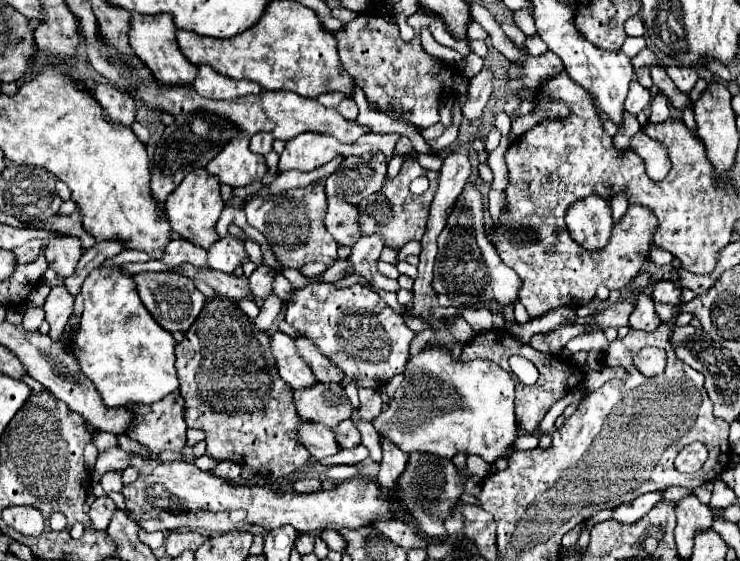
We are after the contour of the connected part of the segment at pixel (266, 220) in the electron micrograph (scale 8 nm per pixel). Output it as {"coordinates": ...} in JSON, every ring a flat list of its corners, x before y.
{"coordinates":[[316,182,306,188,286,190,274,196,254,196,244,206,248,224,264,234,266,242,274,250,278,262,284,268,302,268,308,262,324,262,326,266,338,260,338,242,326,232,322,220,326,216,326,194,324,184]]}

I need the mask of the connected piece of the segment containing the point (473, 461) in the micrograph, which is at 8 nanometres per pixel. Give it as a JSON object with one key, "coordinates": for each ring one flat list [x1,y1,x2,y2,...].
{"coordinates":[[468,456,466,460,468,464,468,472,474,474,474,476,480,476,480,478,486,478,490,474,490,466,486,462,480,460,480,456]]}

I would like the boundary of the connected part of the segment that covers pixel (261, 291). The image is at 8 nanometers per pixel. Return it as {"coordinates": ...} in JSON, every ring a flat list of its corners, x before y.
{"coordinates":[[258,266,252,276,248,278,250,290,256,296,256,300,266,300,272,294,272,282,274,282,276,272,270,270,268,266]]}

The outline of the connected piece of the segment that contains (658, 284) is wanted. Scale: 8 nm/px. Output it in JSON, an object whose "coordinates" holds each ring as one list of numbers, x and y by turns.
{"coordinates":[[654,280,652,288,654,288,654,300,660,300,660,302,666,302,666,304,672,304,672,306,682,304,682,300,680,300,682,290,674,282]]}

